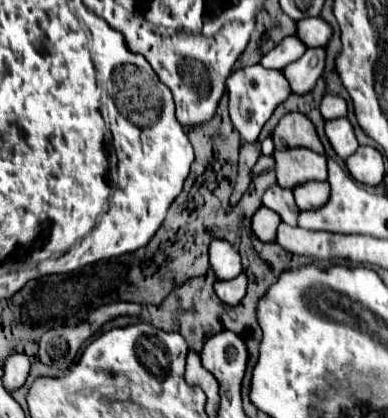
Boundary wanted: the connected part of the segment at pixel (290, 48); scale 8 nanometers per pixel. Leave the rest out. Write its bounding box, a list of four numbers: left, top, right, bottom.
[260,34,306,70]

